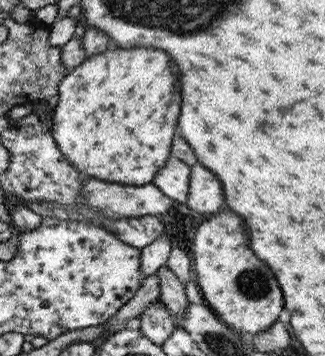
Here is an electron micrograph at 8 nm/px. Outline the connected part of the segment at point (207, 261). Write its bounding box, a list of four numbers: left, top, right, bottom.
[194,212,284,334]

